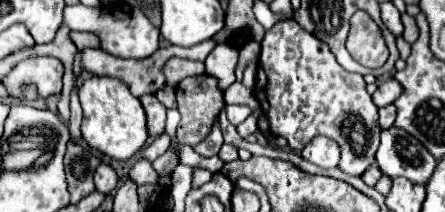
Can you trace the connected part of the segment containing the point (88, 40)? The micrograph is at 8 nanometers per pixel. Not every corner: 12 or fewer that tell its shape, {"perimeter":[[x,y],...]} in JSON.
{"perimeter":[[72,32],[70,38],[84,48],[100,48],[100,40],[90,32]]}

